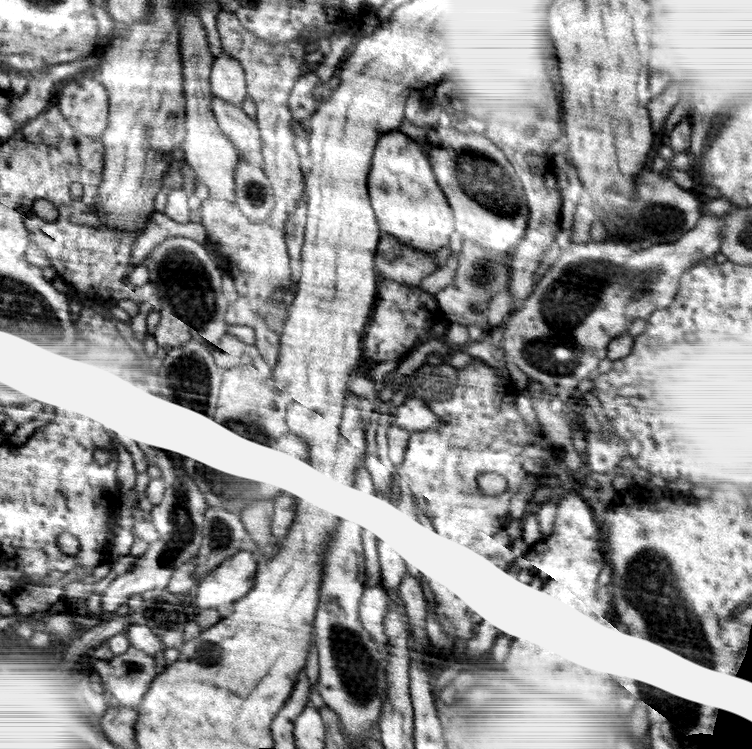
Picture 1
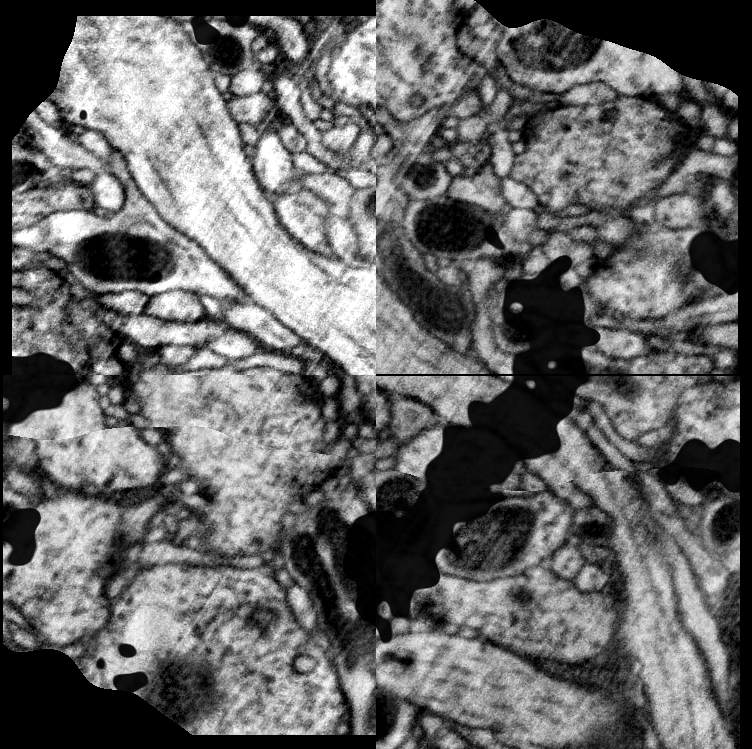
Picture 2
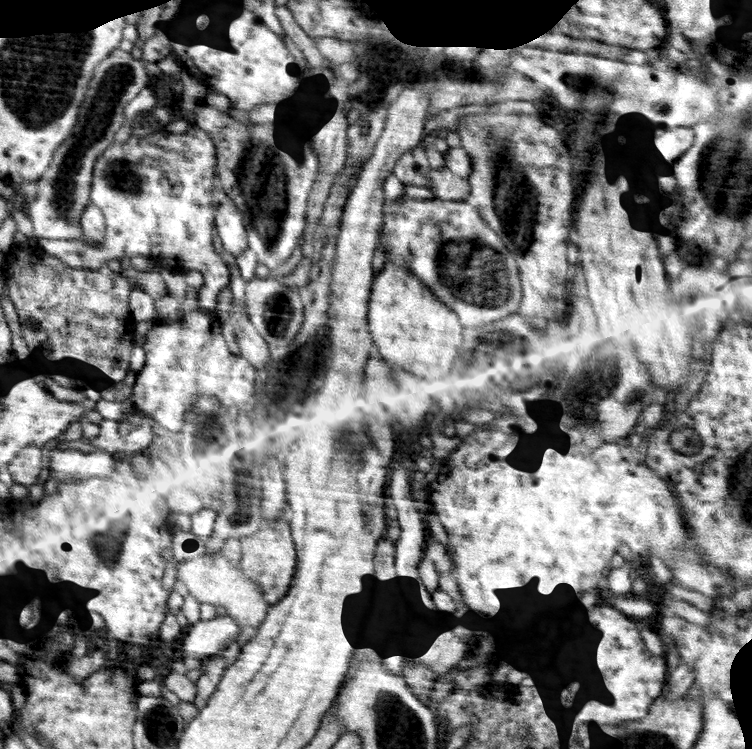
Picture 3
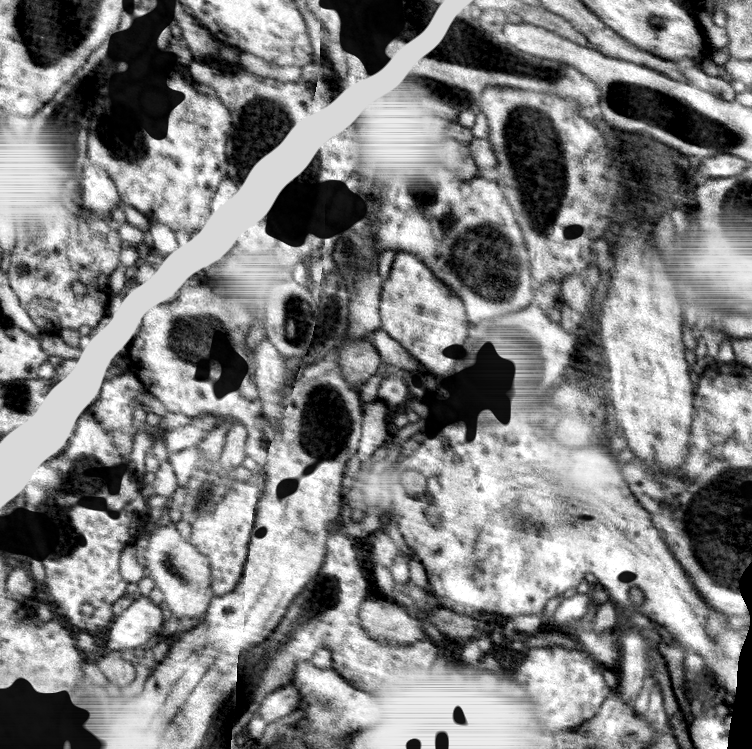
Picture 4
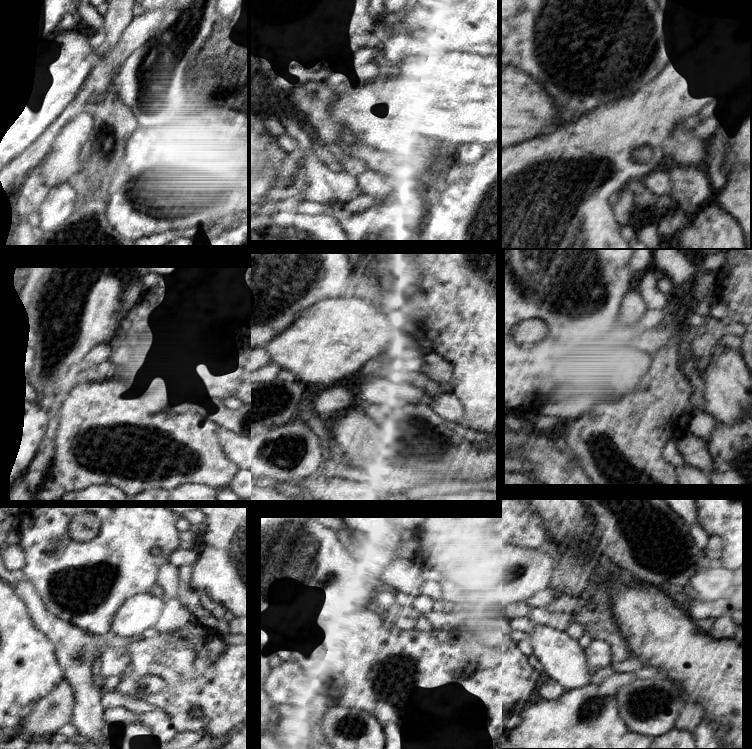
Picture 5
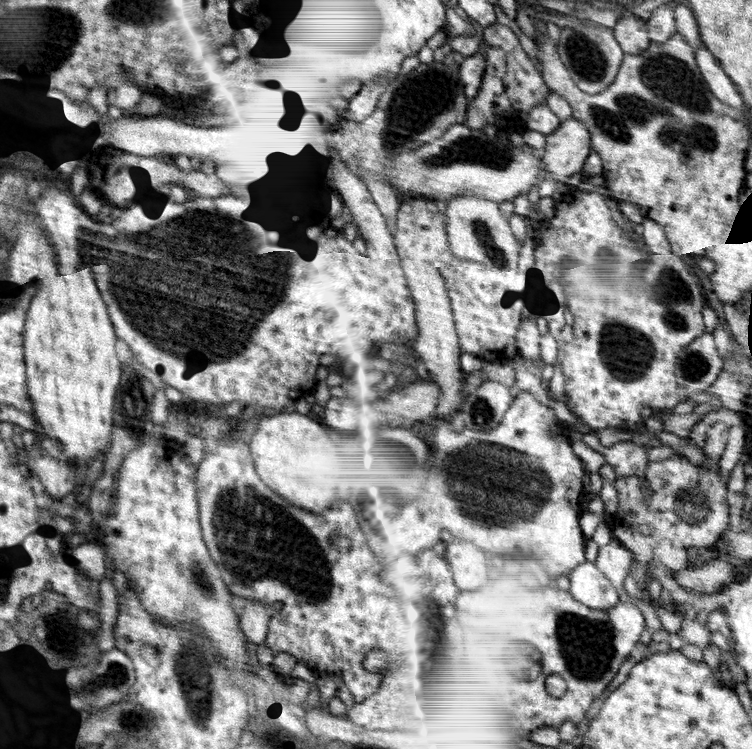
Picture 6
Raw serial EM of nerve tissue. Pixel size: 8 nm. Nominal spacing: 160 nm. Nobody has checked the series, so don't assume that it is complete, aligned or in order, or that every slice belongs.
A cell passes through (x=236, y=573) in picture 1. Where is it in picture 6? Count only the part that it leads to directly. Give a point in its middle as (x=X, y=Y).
(x=564, y=151)

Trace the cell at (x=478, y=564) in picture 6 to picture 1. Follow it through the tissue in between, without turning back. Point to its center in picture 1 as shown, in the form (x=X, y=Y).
(x=227, y=82)

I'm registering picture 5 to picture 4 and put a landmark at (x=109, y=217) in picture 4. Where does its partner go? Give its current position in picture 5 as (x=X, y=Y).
(x=157, y=613)

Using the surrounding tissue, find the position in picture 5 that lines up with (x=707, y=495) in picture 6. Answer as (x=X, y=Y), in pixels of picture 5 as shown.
(x=214, y=738)

